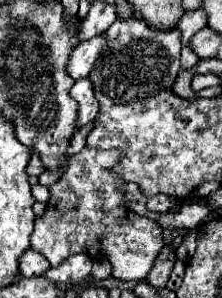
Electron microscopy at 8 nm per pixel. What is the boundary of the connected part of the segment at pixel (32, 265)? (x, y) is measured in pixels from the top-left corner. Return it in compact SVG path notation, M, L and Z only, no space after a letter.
M28 249L22 257L20 257L20 273L22 277L34 277L34 275L44 275L50 269L50 263L46 261L46 257L42 257L40 253Z

